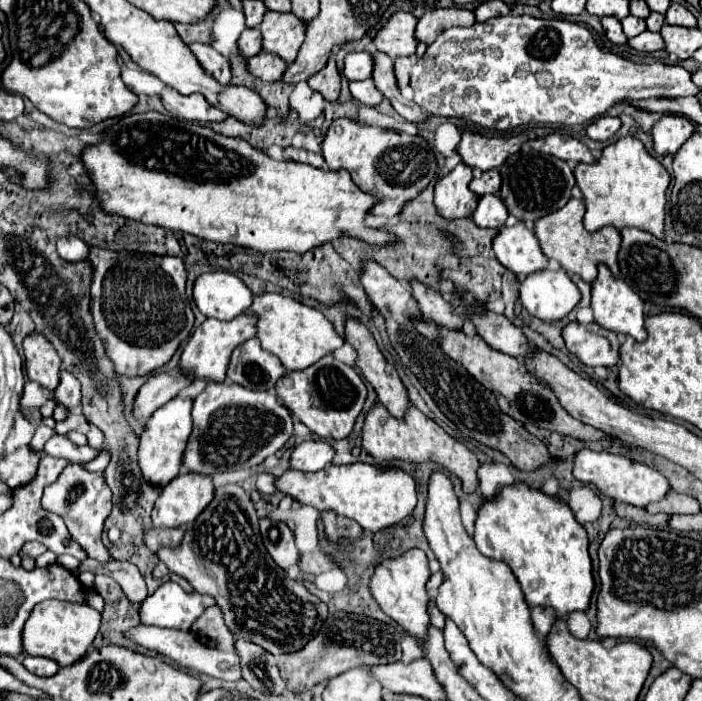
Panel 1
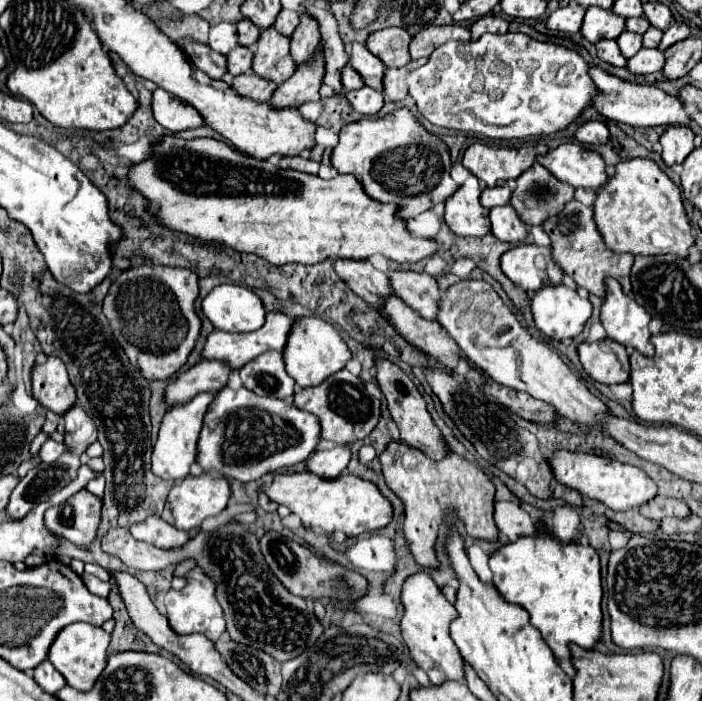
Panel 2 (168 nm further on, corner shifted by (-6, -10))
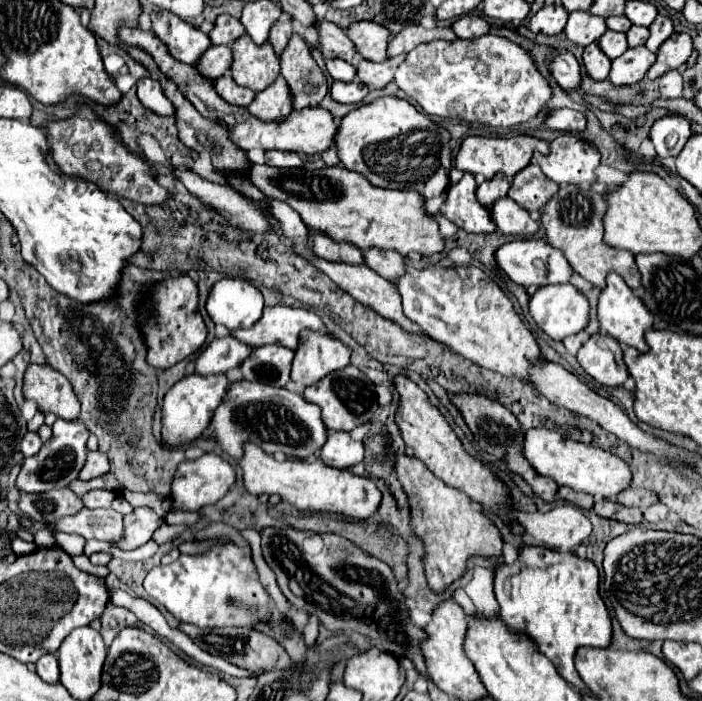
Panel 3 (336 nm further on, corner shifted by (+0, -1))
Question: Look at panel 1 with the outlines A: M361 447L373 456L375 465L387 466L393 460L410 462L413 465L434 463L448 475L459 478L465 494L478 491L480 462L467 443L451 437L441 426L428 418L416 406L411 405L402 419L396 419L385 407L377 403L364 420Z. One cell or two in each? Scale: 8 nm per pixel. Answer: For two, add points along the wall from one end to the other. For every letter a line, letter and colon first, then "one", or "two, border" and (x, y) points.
A: one

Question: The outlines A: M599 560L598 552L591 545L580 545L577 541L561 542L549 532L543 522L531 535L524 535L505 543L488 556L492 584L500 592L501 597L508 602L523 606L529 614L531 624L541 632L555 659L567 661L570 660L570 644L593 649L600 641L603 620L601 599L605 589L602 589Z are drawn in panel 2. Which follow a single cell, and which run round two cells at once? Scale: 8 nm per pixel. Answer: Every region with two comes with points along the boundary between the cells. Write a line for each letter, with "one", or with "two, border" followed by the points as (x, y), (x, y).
A: one

